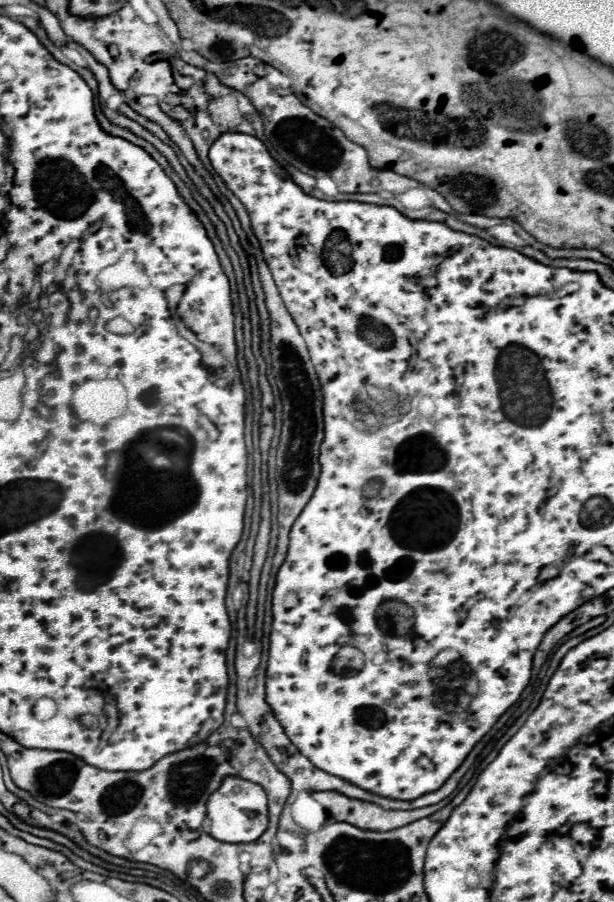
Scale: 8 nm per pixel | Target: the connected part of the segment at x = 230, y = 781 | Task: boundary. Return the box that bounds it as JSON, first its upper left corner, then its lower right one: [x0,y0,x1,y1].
[207,776,267,842]

